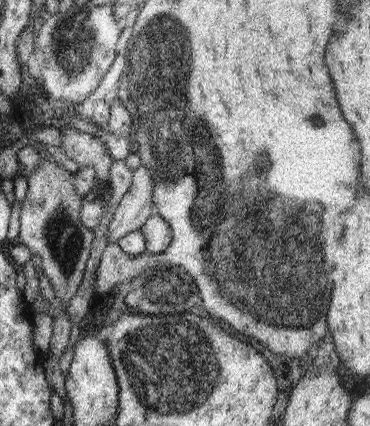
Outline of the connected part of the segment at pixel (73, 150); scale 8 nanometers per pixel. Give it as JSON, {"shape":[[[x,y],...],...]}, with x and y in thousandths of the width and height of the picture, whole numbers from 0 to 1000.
{"shape":[[[162,298],[162,308],[176,362],[216,397],[241,390],[257,399],[262,420],[289,423],[311,376],[270,324],[181,298]]]}

